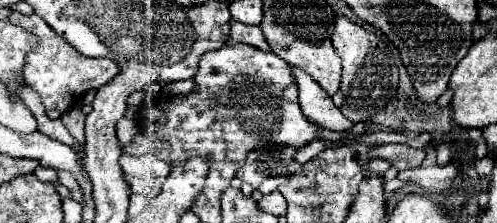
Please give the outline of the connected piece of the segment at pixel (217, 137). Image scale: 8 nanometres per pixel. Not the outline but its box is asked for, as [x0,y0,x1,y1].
[137,45,367,191]

